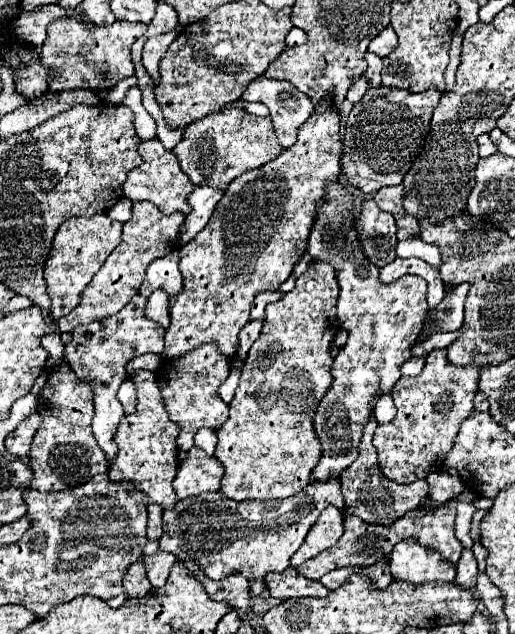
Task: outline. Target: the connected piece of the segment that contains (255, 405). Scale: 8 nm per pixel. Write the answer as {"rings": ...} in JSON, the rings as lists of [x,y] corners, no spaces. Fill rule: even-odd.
{"rings":[[[312,261],[310,267],[296,279],[296,287],[290,293],[284,293],[282,299],[266,307],[266,319],[260,339],[250,347],[248,357],[242,367],[240,385],[230,403],[228,421],[216,429],[218,445],[216,459],[224,465],[222,477],[222,495],[234,501],[270,501],[292,497],[312,481],[312,469],[320,461],[320,439],[314,431],[314,411],[320,399],[332,385],[332,357],[328,353],[334,335],[338,333],[336,319],[336,299],[338,283],[332,265],[322,261]]]}

